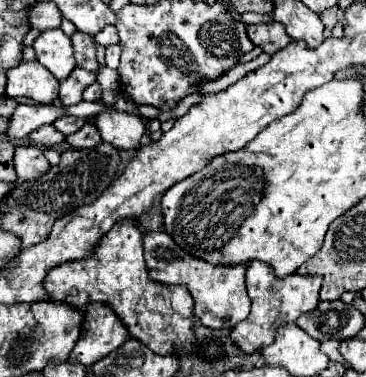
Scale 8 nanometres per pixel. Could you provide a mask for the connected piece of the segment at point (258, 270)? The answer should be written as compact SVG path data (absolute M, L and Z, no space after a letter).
M252 261L246 269L246 289L252 301L252 311L246 321L240 321L236 329L230 331L232 343L246 355L256 353L268 345L272 345L276 329L282 323L294 323L300 315L310 313L318 305L318 291L320 291L320 277L302 277L302 275L288 275L284 279L274 277L272 267Z

